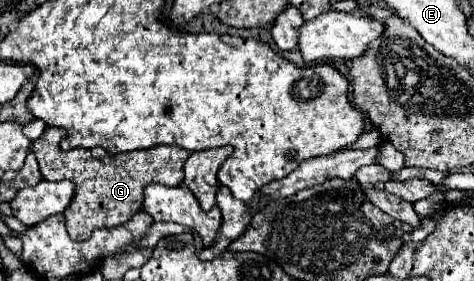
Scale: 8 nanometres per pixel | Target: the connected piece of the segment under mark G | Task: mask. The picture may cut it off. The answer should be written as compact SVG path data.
M45 128L45 132L33 142L31 150L39 162L41 176L45 180L71 180L75 184L75 196L71 204L65 208L65 226L73 240L87 240L93 230L97 228L113 228L125 224L135 212L141 210L143 204L143 188L147 184L163 184L163 186L181 186L183 184L183 164L189 158L189 152L169 144L169 146L153 146L141 152L129 152L129 154L105 154L103 158L95 158L91 150L85 148L73 148L63 152L59 148L59 142L65 138L63 128Z

